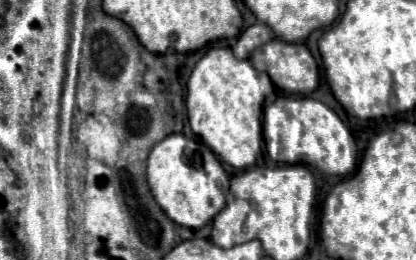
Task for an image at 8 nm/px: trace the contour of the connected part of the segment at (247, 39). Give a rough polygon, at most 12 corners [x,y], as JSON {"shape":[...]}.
{"shape":[[254,24],[238,36],[232,52],[248,58],[274,38],[266,24]]}

